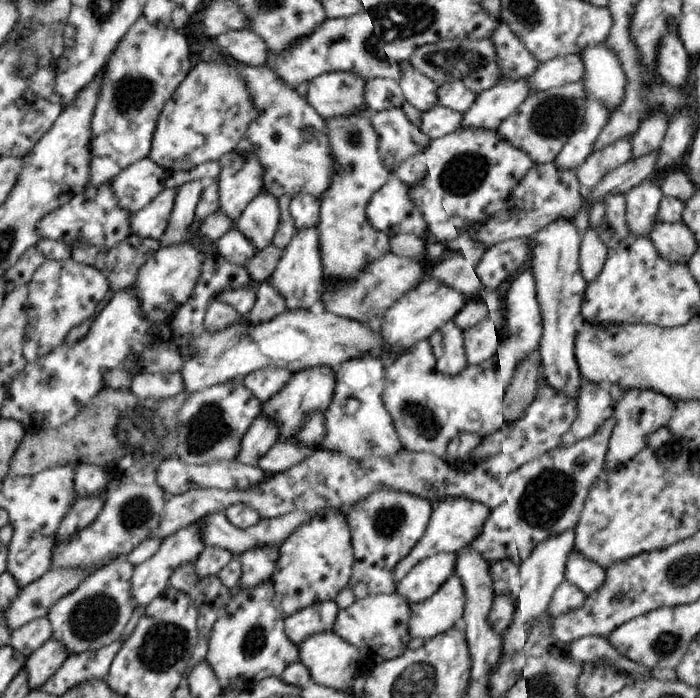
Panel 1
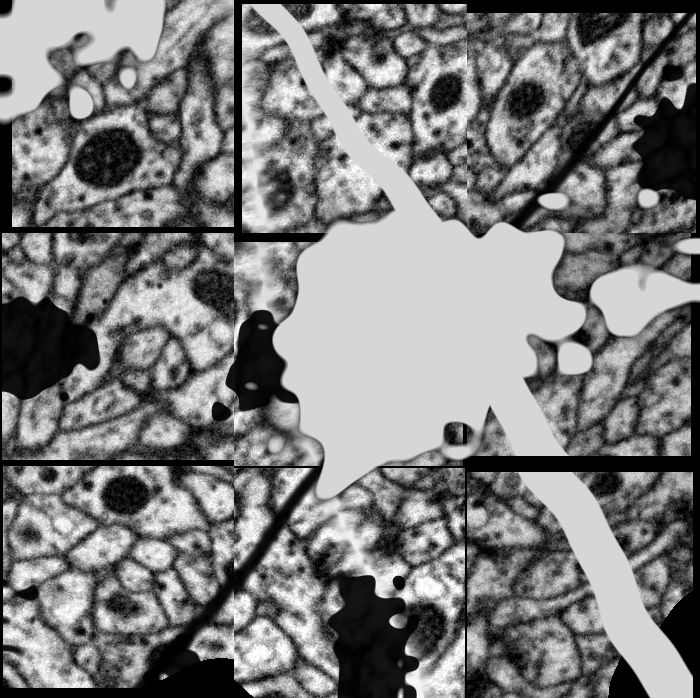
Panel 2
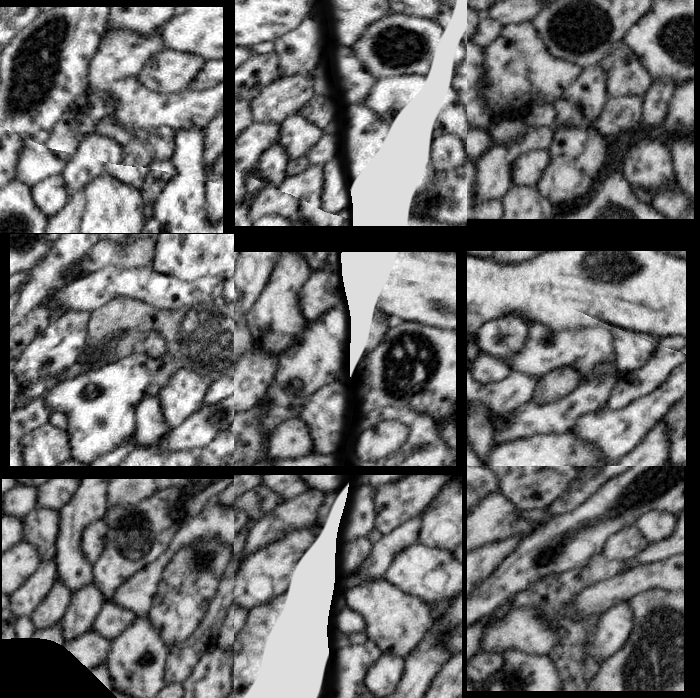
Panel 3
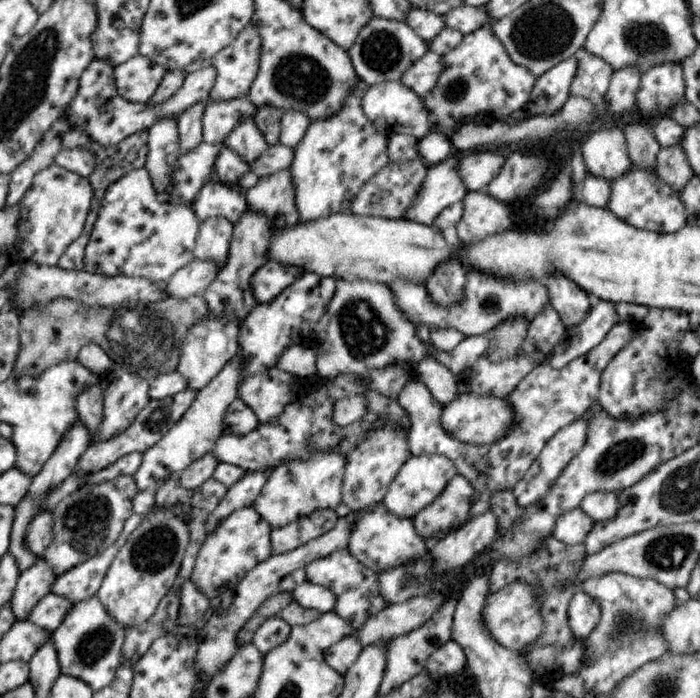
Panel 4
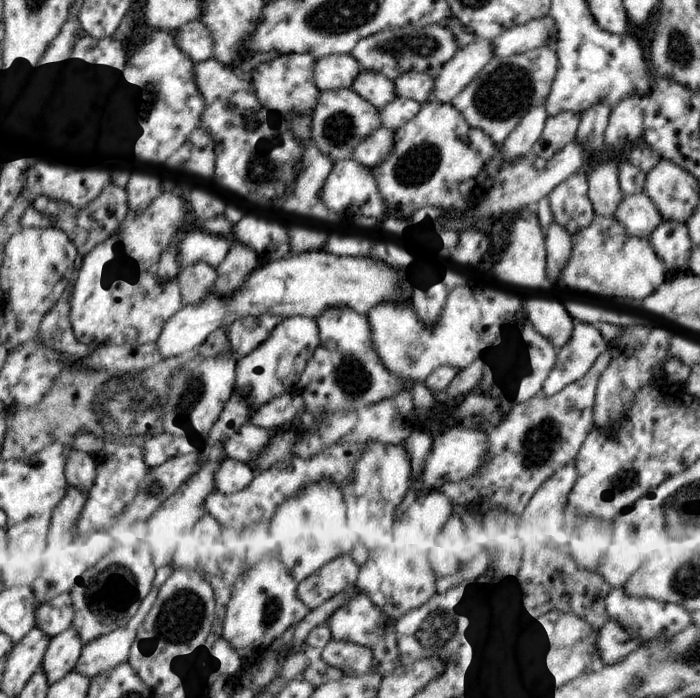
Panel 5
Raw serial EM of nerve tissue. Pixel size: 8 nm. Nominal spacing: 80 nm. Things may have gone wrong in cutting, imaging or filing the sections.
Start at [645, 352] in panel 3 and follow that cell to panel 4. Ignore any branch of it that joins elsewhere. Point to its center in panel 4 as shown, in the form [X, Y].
[570, 300]

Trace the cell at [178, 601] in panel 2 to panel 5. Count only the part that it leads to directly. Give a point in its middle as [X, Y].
[380, 91]

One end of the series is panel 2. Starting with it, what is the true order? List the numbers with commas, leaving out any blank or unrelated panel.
2, 1, 5, 4, 3

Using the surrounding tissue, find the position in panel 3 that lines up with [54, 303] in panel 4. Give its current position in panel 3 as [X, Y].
[125, 302]

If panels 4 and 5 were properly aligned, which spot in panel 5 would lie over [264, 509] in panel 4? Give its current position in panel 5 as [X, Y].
[284, 570]

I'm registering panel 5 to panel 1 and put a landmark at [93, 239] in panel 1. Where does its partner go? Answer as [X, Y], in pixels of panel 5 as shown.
[61, 198]

